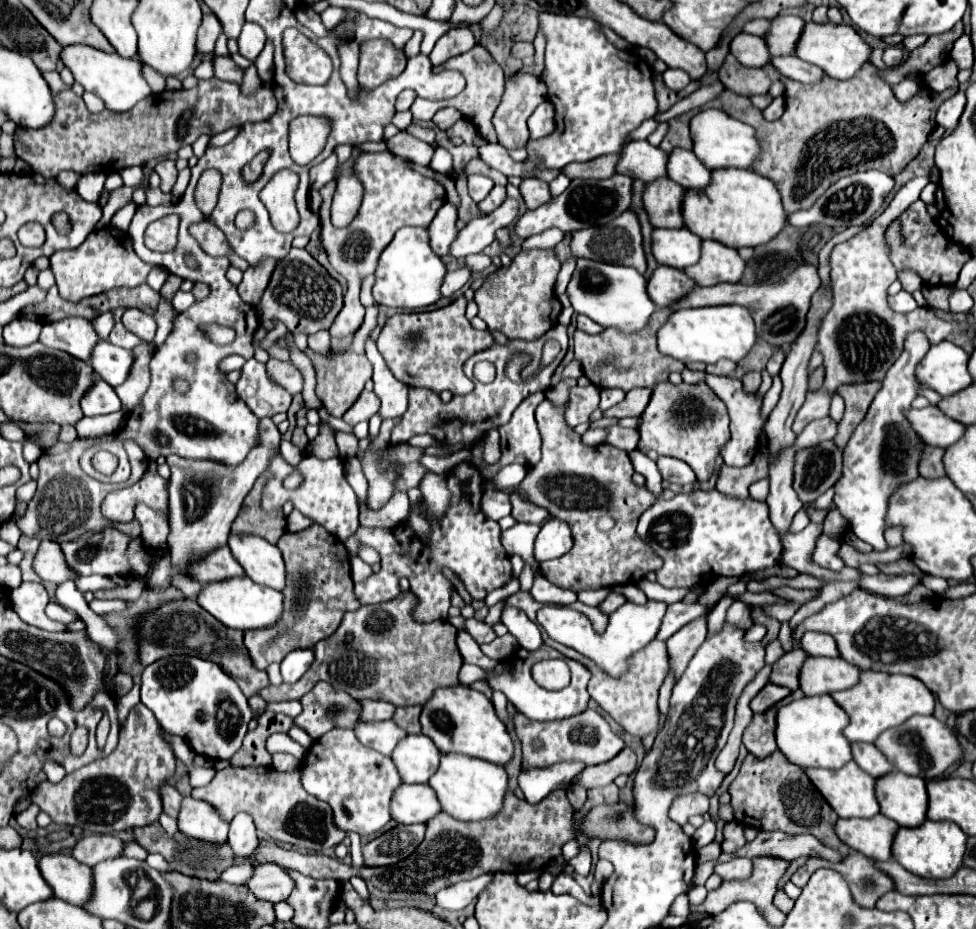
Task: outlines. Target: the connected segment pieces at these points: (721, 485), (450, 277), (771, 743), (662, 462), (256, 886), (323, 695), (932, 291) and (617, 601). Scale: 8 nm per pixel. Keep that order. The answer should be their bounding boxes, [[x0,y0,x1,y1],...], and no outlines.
[[716,446,768,498],[442,268,470,298],[742,688,806,760],[658,456,696,484],[246,864,294,902],[294,682,360,740],[922,286,952,312],[598,592,627,615]]

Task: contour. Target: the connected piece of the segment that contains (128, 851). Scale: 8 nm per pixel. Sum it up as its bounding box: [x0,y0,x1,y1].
[124,842,148,860]

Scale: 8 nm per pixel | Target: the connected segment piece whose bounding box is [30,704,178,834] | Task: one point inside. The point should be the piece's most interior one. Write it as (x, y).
(122, 790)

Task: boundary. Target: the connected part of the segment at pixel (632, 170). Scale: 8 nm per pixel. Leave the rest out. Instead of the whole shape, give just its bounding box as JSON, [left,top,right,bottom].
[616,140,668,184]

